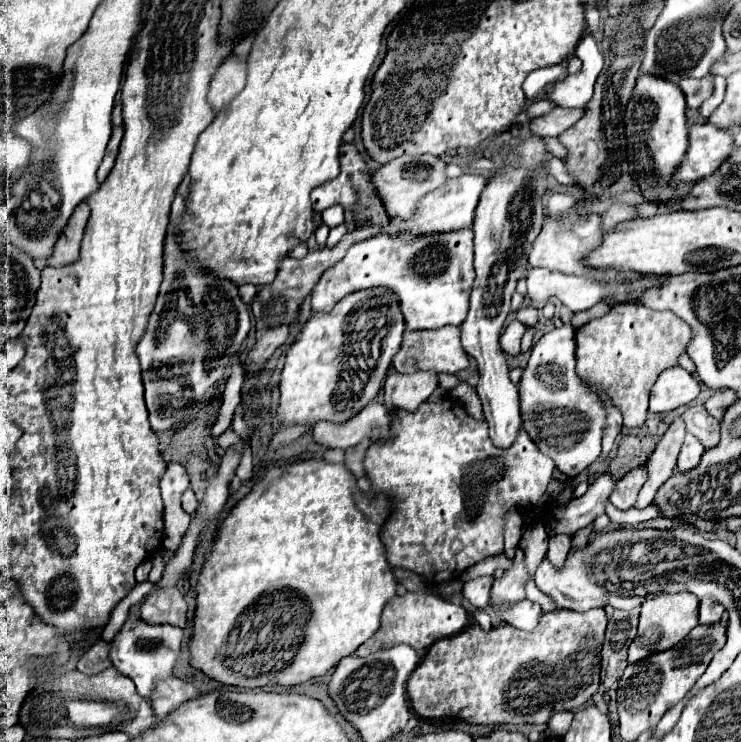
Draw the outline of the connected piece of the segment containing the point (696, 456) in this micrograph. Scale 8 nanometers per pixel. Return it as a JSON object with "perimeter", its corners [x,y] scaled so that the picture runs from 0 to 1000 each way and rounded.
{"perimeter":[[[926,585],[926,593],[923,593],[918,615],[915,615],[915,633],[931,636],[934,631],[939,631],[945,625],[945,617],[950,609],[953,609],[953,604],[934,585]]]}

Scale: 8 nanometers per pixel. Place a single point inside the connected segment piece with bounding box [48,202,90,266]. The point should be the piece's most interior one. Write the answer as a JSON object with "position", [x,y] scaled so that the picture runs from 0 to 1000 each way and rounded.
{"position":[90,336]}

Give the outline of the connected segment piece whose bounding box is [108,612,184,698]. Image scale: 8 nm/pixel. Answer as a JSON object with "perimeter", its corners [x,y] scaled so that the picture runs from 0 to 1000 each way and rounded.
{"perimeter":[[[178,825],[167,844],[162,846],[162,852],[154,857],[146,887],[162,908],[173,911],[184,922],[186,935],[192,941],[200,941],[213,914],[232,911],[232,900],[246,871],[246,857],[248,857],[246,846],[229,841],[200,841],[186,827]]]}

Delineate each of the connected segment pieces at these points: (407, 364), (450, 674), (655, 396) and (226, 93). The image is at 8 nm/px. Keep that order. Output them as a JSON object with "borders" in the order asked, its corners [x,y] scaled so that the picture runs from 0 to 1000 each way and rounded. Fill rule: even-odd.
{"borders":[[[[599,439],[591,445],[567,445],[545,447],[545,461],[540,474],[529,482],[529,493],[540,504],[553,504],[561,499],[588,499],[602,504],[615,504],[632,493],[632,477],[621,464],[621,442],[618,439]]],[[[802,819],[794,825],[745,822],[731,825],[726,844],[715,852],[688,846],[688,841],[675,841],[653,852],[648,841],[632,841],[618,857],[607,863],[591,863],[575,879],[572,889],[564,895],[559,911],[548,919],[548,935],[559,960],[567,968],[599,968],[613,965],[632,976],[713,976],[715,965],[726,957],[767,960],[791,949],[810,925],[810,876],[818,852],[818,825],[815,819]],[[791,868],[791,906],[785,906],[785,927],[775,927],[775,881]]],[[[918,493],[901,496],[891,504],[880,523],[877,555],[904,555],[915,547],[931,544],[945,531],[945,515]]],[[[313,73],[294,92],[281,124],[281,135],[289,143],[289,148],[297,151],[300,146],[305,146],[310,135],[329,119],[329,113],[332,113],[332,81]]]]}

